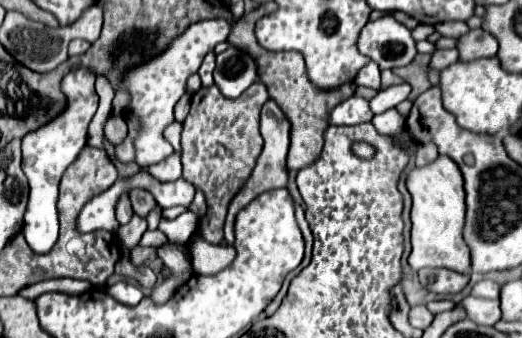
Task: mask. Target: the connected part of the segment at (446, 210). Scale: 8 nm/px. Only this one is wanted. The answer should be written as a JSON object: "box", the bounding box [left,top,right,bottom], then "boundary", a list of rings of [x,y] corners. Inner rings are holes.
{"box":[407,156,469,274],"boundary":[[[437,156],[427,166],[415,166],[407,174],[407,190],[411,194],[411,254],[407,258],[413,270],[449,268],[461,274],[469,272],[469,248],[463,240],[465,224],[465,190],[461,170],[449,156]]]}

